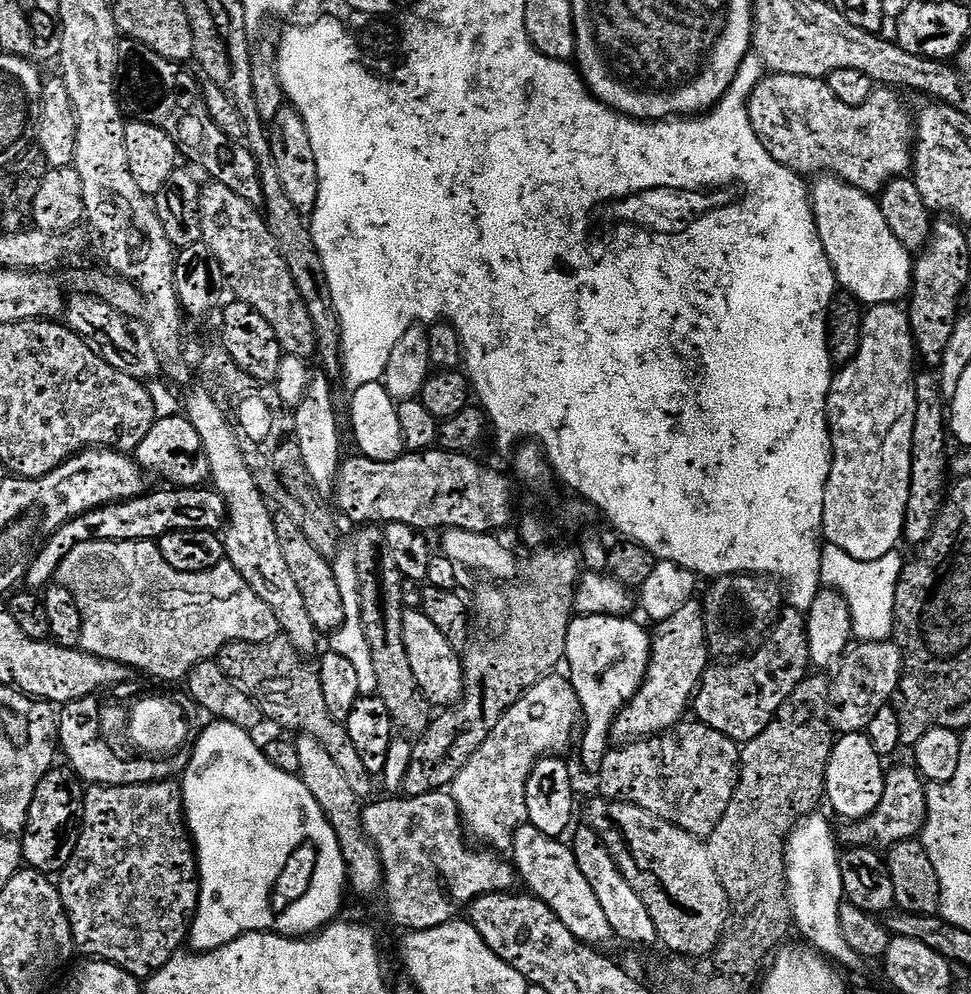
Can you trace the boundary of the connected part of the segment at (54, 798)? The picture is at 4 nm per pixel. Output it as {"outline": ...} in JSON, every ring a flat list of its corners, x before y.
{"outline":[[71,767,53,768,44,775,34,790,26,826,19,837,24,848,24,864,36,872,59,874,70,862,76,849,76,837,82,823,85,785]]}

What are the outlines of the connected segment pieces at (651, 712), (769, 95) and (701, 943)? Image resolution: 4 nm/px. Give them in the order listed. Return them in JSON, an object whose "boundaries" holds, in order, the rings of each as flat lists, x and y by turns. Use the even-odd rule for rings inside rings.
{"boundaries":[[[699,599,686,602,682,610,659,621,655,628,650,636,652,650,648,655,648,669,642,686,612,723,611,739,620,746,633,740,659,736,661,732,681,723,685,719,684,711,687,708,689,711,693,703,700,679,710,667,710,653,704,637,704,610]],[[794,74,765,75,748,98,748,113,754,126,754,134,766,146,766,150,782,166,804,178,817,174,836,176,850,186,869,194,883,192,885,185,899,180,914,164,914,120,904,109,897,93,887,86,873,91,872,97,862,106,846,106,830,94,827,79]],[[595,799,588,804,587,827,594,829,611,854,612,861,619,866,624,880,635,890,638,898,642,898,642,906,646,906,650,918,654,918,657,941,661,945,664,943,670,951,677,952,680,958,699,958,714,951,728,924,730,909,726,890,722,890,718,875,710,864,705,841,633,804]]]}

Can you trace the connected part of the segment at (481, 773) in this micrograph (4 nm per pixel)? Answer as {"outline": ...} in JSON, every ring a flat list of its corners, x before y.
{"outline":[[560,674,544,676,506,710,490,738,478,746,464,769,453,775,451,798,460,812,463,827,484,843,481,845,500,854,511,849,512,834,525,823,528,814,526,782,533,766,537,760,560,754,571,742,572,731,575,728,577,731,581,720,582,709,572,681]]}

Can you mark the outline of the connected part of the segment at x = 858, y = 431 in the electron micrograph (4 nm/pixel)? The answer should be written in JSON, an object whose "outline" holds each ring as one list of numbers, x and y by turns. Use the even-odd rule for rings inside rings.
{"outline":[[899,303,873,304,864,312,864,328,860,332,860,349,849,364,843,365,832,377,832,389,828,395,828,430,832,433,832,465,830,478,824,491,824,527,822,536,827,543,838,546,850,558,859,560,877,560,882,554,897,551,904,534,904,515,910,498,910,478,912,477,912,439,914,438,914,414,916,413,916,385,912,359,917,359,918,353,912,338,912,327,908,321,907,311]]}

